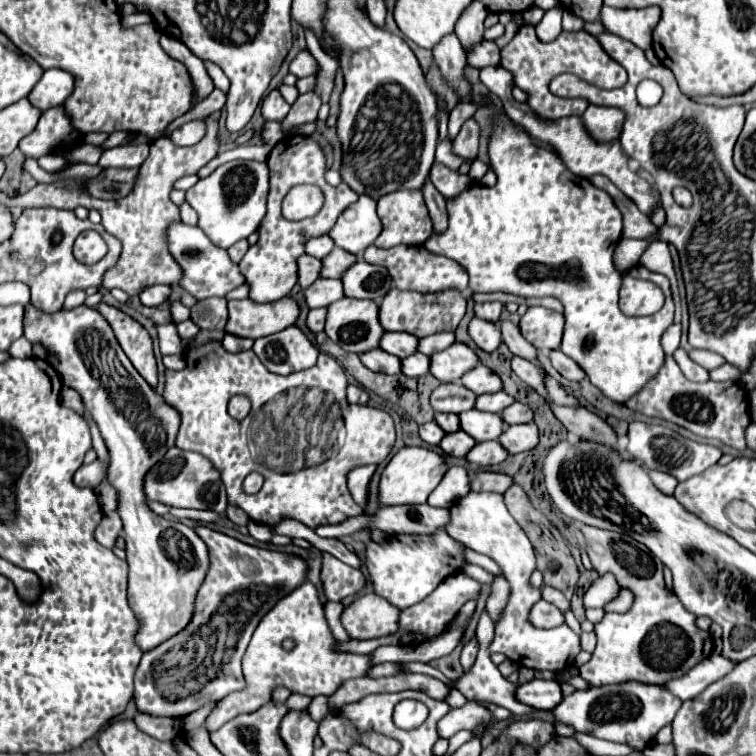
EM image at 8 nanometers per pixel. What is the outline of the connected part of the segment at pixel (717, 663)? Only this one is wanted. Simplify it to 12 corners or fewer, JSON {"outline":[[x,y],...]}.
{"outline":[[712,654],[666,688],[692,700],[724,678],[736,662]]}

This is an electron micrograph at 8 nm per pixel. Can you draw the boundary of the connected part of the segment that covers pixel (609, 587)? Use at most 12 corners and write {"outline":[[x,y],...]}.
{"outline":[[612,574],[598,576],[584,592],[584,608],[604,608],[618,596]]}

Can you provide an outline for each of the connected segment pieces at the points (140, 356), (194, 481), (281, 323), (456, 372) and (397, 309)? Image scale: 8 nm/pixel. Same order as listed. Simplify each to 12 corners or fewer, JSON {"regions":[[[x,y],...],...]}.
{"regions":[[[96,310],[112,326],[122,350],[150,386],[158,382],[152,338],[122,310]],[[170,448],[146,476],[150,500],[226,512],[208,458]],[[292,296],[266,304],[230,300],[226,332],[252,340],[292,326]],[[462,342],[430,356],[430,374],[456,382],[476,364]],[[392,288],[384,330],[418,338],[452,332],[466,312],[458,290]]]}

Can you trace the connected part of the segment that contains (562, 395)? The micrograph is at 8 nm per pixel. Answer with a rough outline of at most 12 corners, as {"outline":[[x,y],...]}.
{"outline":[[548,372],[544,386],[552,402],[560,406],[582,406]]}

